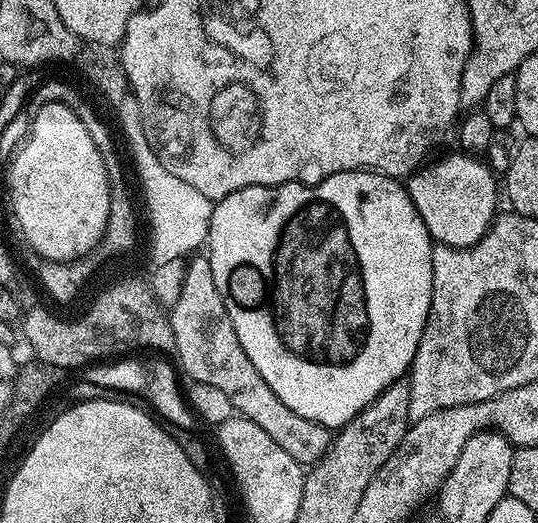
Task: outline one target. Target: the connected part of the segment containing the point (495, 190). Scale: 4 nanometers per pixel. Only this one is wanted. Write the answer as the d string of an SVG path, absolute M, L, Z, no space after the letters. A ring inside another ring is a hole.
M456 153L457 155L449 155L446 159L438 161L434 167L430 165L422 166L420 169L413 172L412 175L408 176L407 179L407 190L411 201L415 205L415 209L419 213L419 217L423 217L423 225L427 225L429 230L429 238L436 241L437 243L446 243L448 247L473 247L481 238L484 237L486 231L489 229L490 223L493 222L495 216L498 214L499 208L497 208L497 195L499 199L499 179L498 176L492 171L488 163L485 162L484 158L478 157L473 153Z

